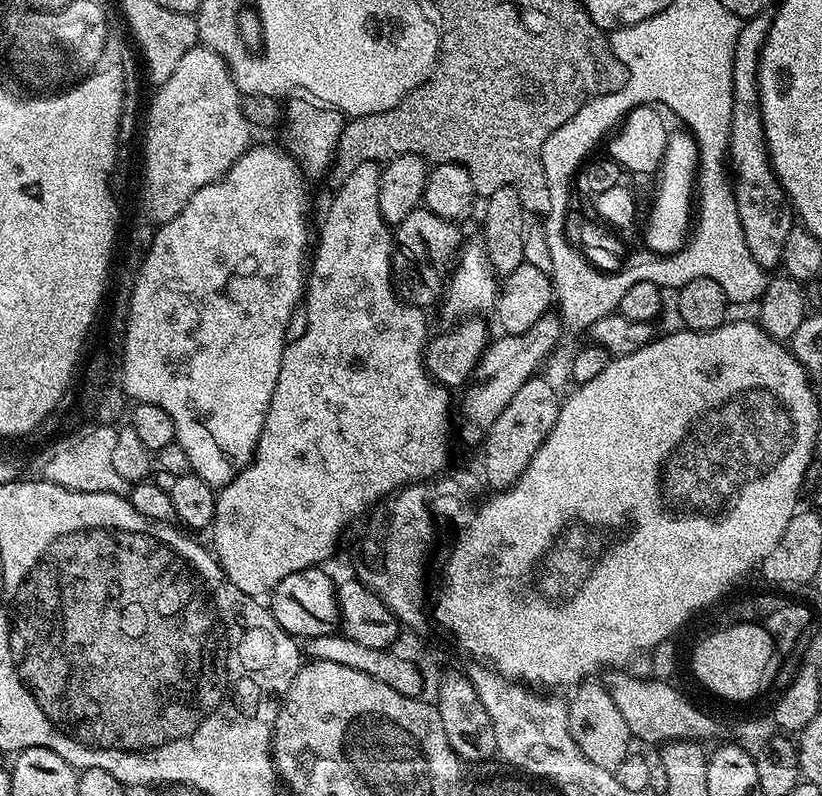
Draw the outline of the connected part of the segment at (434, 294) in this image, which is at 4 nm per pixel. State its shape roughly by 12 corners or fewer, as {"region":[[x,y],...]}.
{"region":[[423,206],[395,225],[392,287],[428,310],[462,248]]}

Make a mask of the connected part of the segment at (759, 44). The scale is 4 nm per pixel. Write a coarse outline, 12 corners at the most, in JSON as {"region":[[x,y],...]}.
{"region":[[768,14],[734,46],[728,139],[742,234],[754,262],[781,263],[792,206],[768,158],[760,51]]}

